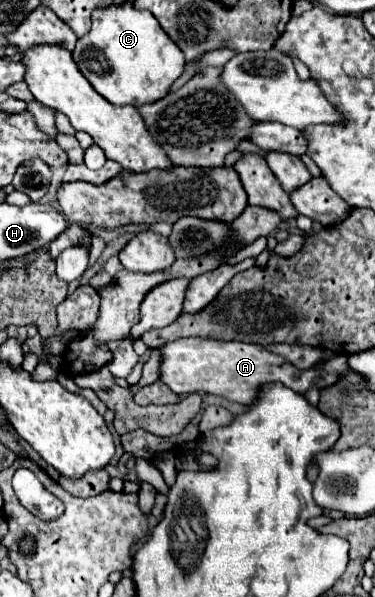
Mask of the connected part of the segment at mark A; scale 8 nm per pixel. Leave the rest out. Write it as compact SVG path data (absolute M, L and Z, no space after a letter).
M184 337L166 343L160 347L162 351L162 381L176 393L176 395L188 395L188 393L212 393L226 397L228 401L236 401L242 405L252 405L258 401L260 387L268 383L282 383L286 387L292 387L292 391L304 395L308 389L324 389L336 383L340 377L348 375L348 357L334 355L322 365L322 373L318 367L310 367L306 371L296 369L292 363L288 367L288 361L282 355L270 353L268 349L260 345L240 343L240 341L216 341L216 339L200 339L200 337Z

